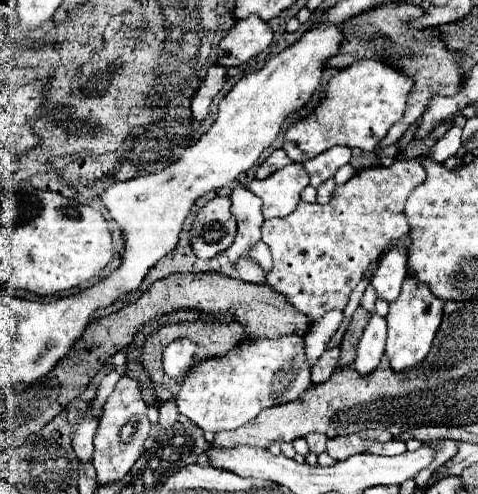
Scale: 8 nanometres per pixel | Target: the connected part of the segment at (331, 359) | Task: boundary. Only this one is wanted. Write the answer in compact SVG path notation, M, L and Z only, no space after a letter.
M339 347L331 349L331 351L325 351L317 363L311 367L311 379L313 383L323 383L331 377L331 373L335 371L337 367L337 361L339 361Z

